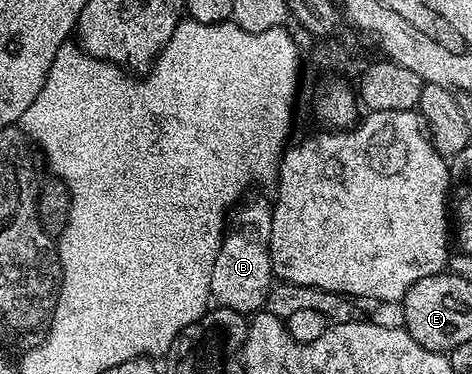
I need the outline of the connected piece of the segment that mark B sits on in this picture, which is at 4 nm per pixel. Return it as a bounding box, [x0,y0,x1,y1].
[211,198,273,316]

